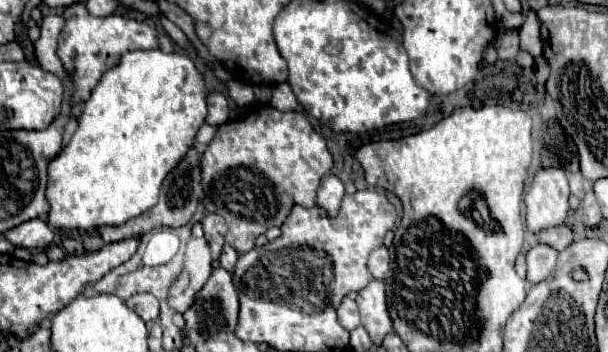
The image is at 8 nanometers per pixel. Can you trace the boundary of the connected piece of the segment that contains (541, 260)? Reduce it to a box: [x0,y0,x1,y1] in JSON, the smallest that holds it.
[526,244,558,282]

